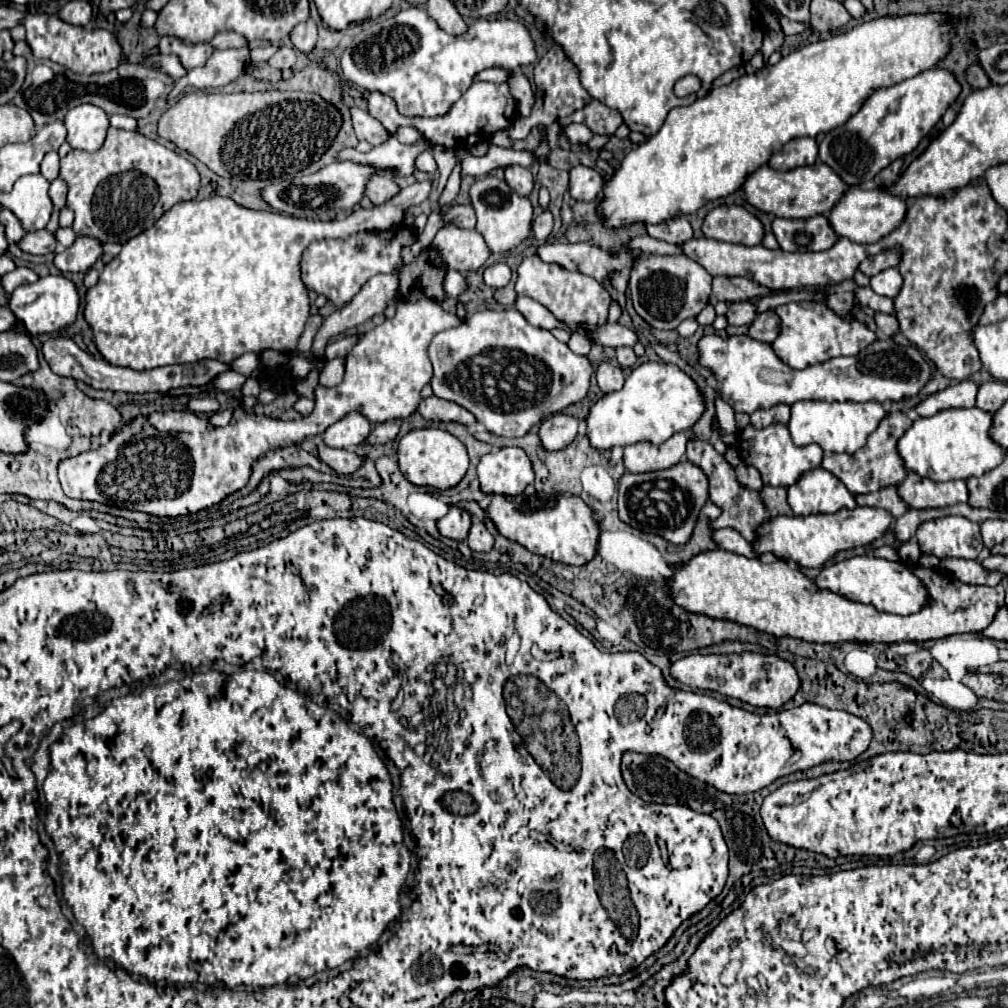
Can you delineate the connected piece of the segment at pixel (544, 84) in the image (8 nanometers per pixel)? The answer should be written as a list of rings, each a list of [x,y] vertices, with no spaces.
[[[553,45],[547,51],[547,55],[537,63],[537,67],[535,67],[535,85],[537,85],[537,93],[535,93],[537,101],[535,101],[533,113],[531,113],[531,117],[515,121],[509,127],[511,141],[525,141],[533,127],[539,127],[539,125],[549,127],[559,117],[571,115],[571,113],[575,113],[577,109],[581,109],[583,105],[587,105],[591,101],[589,93],[579,83],[579,71],[577,71],[577,67],[565,57],[565,53],[561,51],[561,47],[557,47],[557,45]]]

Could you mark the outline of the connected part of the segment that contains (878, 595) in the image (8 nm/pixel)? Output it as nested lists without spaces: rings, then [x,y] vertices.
[[[867,555],[845,559],[841,563],[823,567],[815,583],[819,589],[829,589],[851,601],[873,605],[877,611],[887,611],[897,615],[917,613],[927,603],[927,593],[921,581],[911,573],[911,569],[905,563],[891,563],[885,559],[867,557]]]

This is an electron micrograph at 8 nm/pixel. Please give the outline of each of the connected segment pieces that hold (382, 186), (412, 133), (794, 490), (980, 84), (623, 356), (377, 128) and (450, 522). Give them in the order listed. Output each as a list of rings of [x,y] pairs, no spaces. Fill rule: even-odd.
[[[373,175],[365,185],[365,195],[373,201],[373,205],[381,205],[397,193],[399,193],[399,187],[387,175]]]
[[[401,127],[401,129],[397,129],[395,137],[397,137],[397,141],[403,143],[403,145],[413,145],[413,143],[417,143],[417,141],[421,139],[419,131],[413,129],[413,127]]]
[[[823,467],[803,473],[803,477],[787,489],[787,495],[795,515],[837,513],[839,509],[857,507],[847,487]]]
[[[971,65],[967,71],[967,79],[973,85],[973,89],[983,89],[989,87],[989,79],[985,75],[985,71],[981,69],[981,65]]]
[[[617,347],[617,361],[623,369],[631,369],[637,363],[637,355],[631,347]]]
[[[351,107],[351,123],[359,141],[365,139],[371,145],[381,145],[385,139],[389,139],[389,133],[385,131],[385,127],[377,119],[373,119],[365,109]]]
[[[453,505],[449,513],[437,521],[439,533],[455,541],[465,541],[465,537],[469,535],[469,525],[471,525],[471,513],[457,505]]]

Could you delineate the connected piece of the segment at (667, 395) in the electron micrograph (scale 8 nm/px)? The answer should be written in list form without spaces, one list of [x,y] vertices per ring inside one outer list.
[[[645,361],[629,373],[621,391],[607,393],[587,415],[587,437],[597,449],[631,445],[639,441],[663,443],[675,433],[689,433],[705,411],[699,385],[677,365]]]

